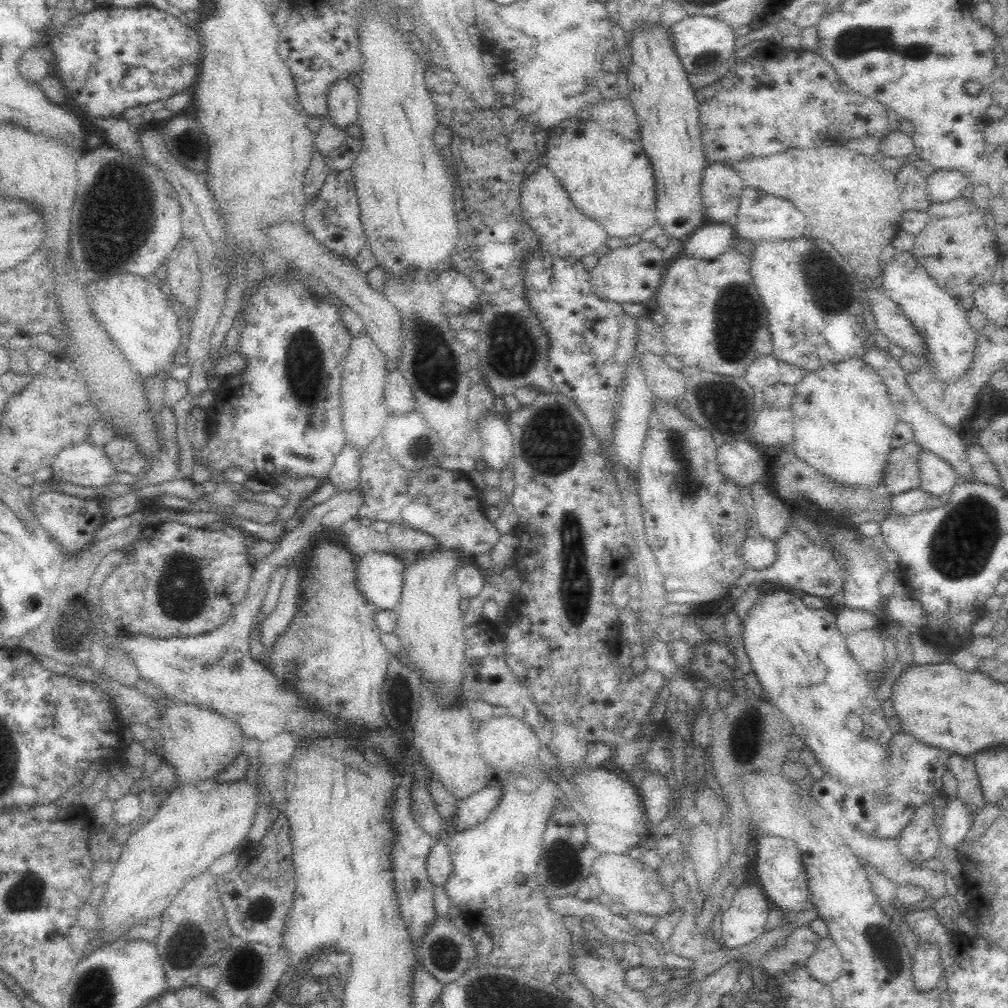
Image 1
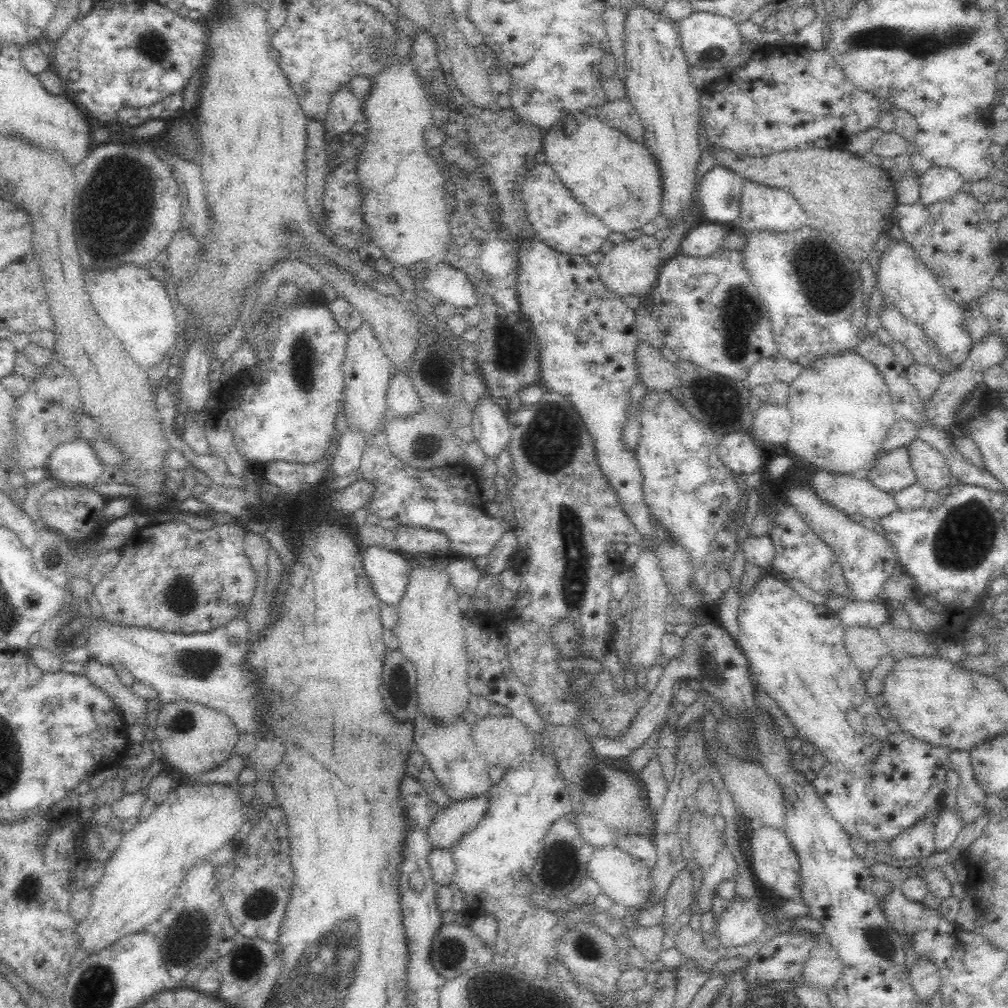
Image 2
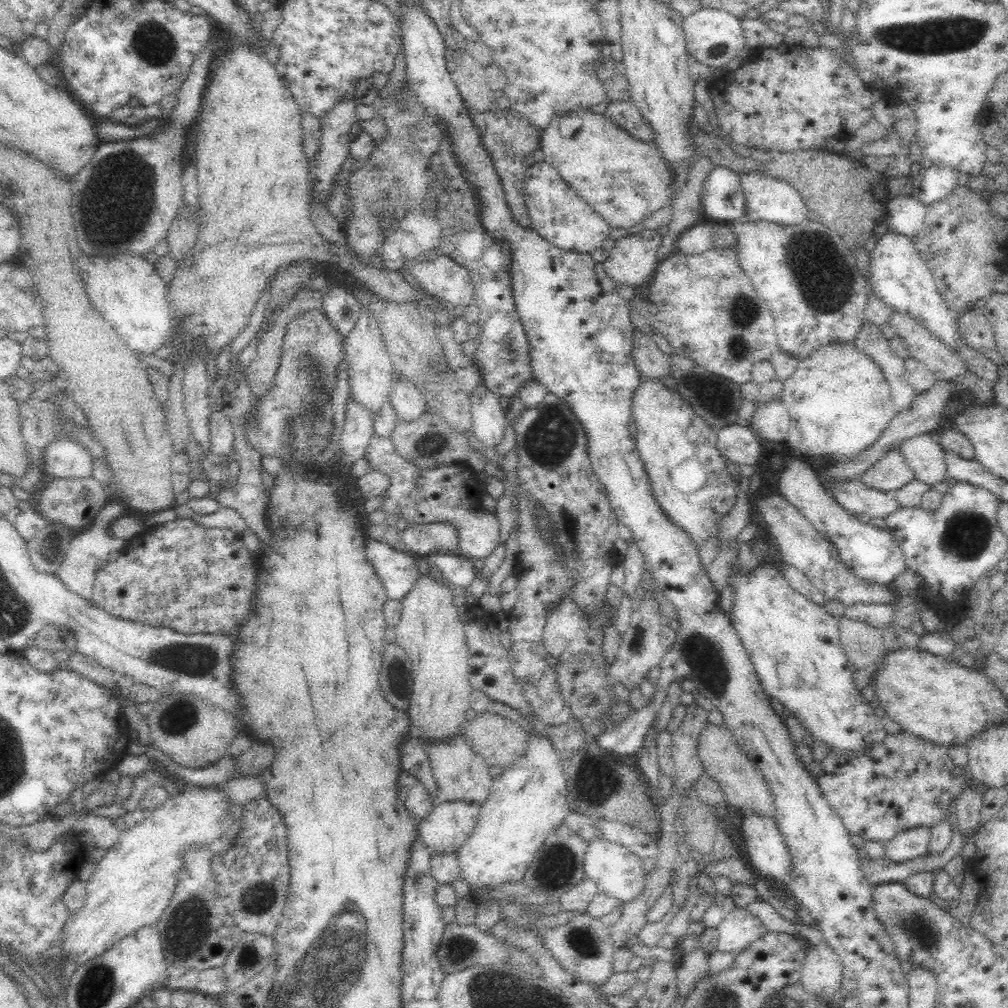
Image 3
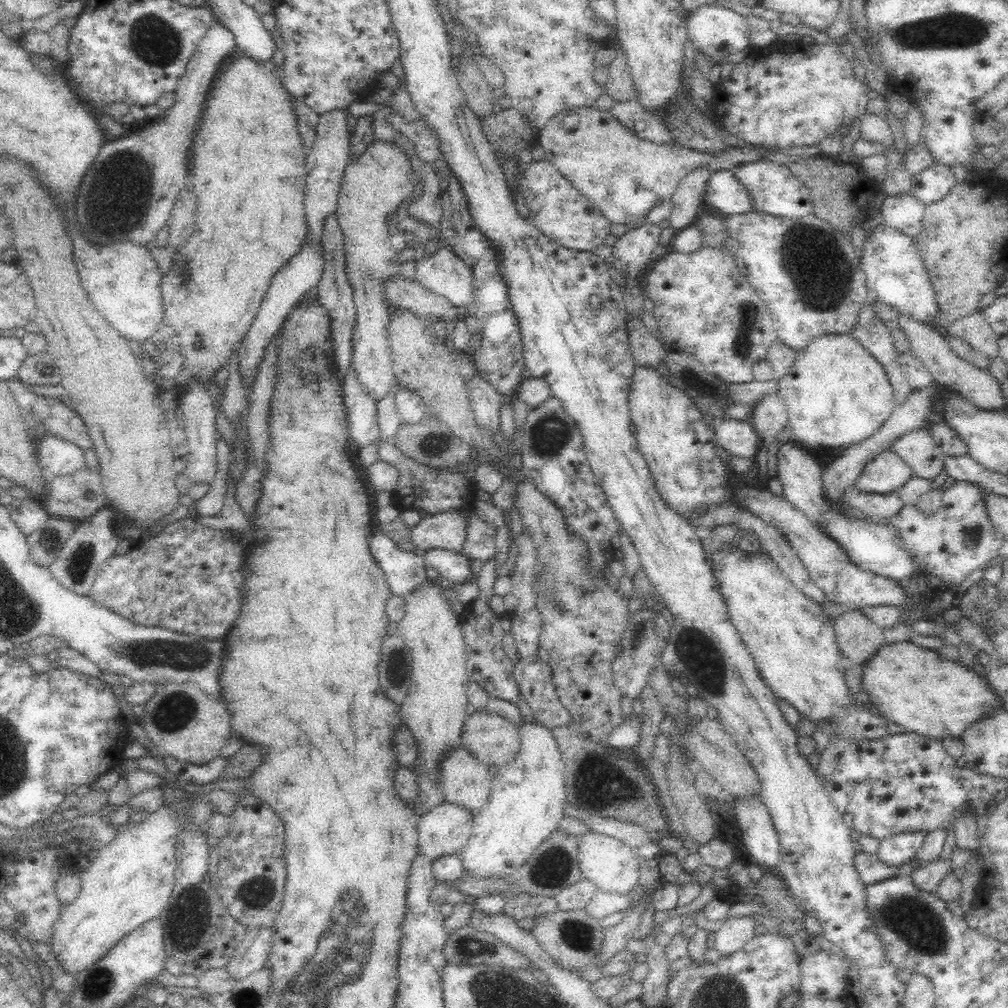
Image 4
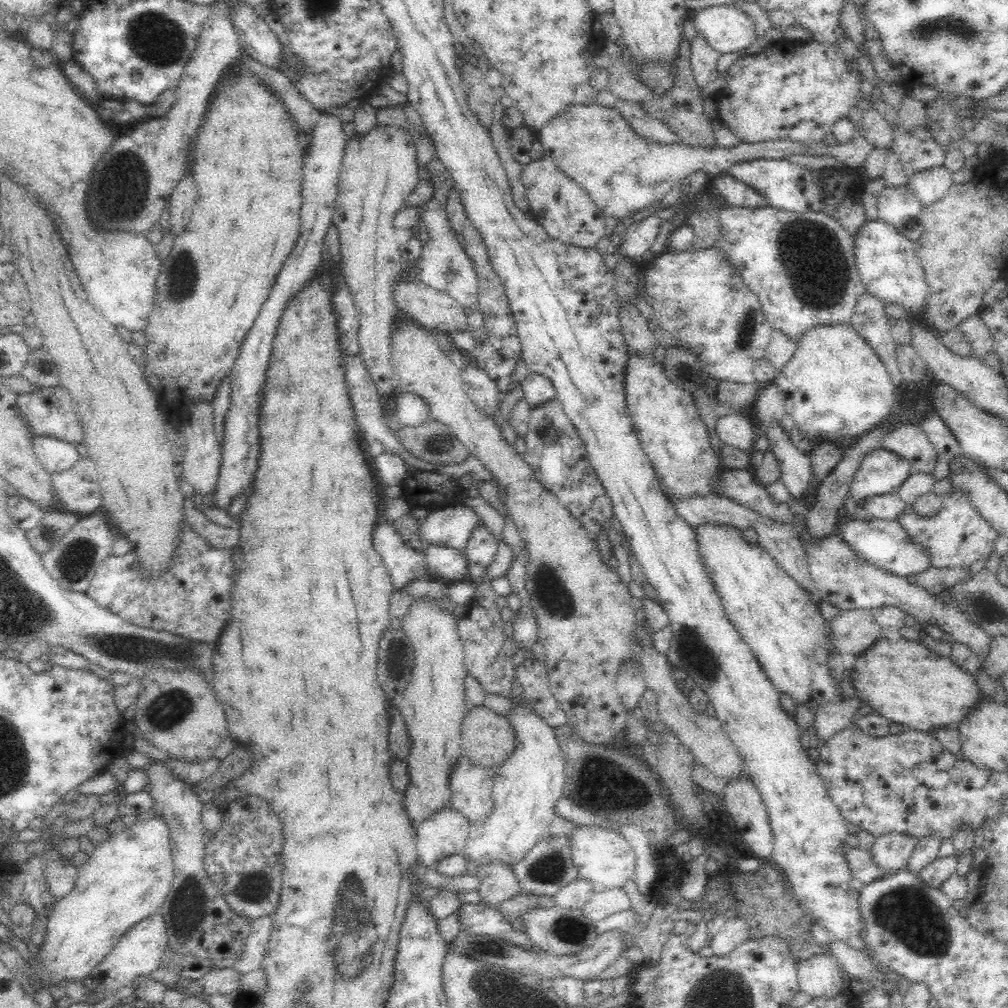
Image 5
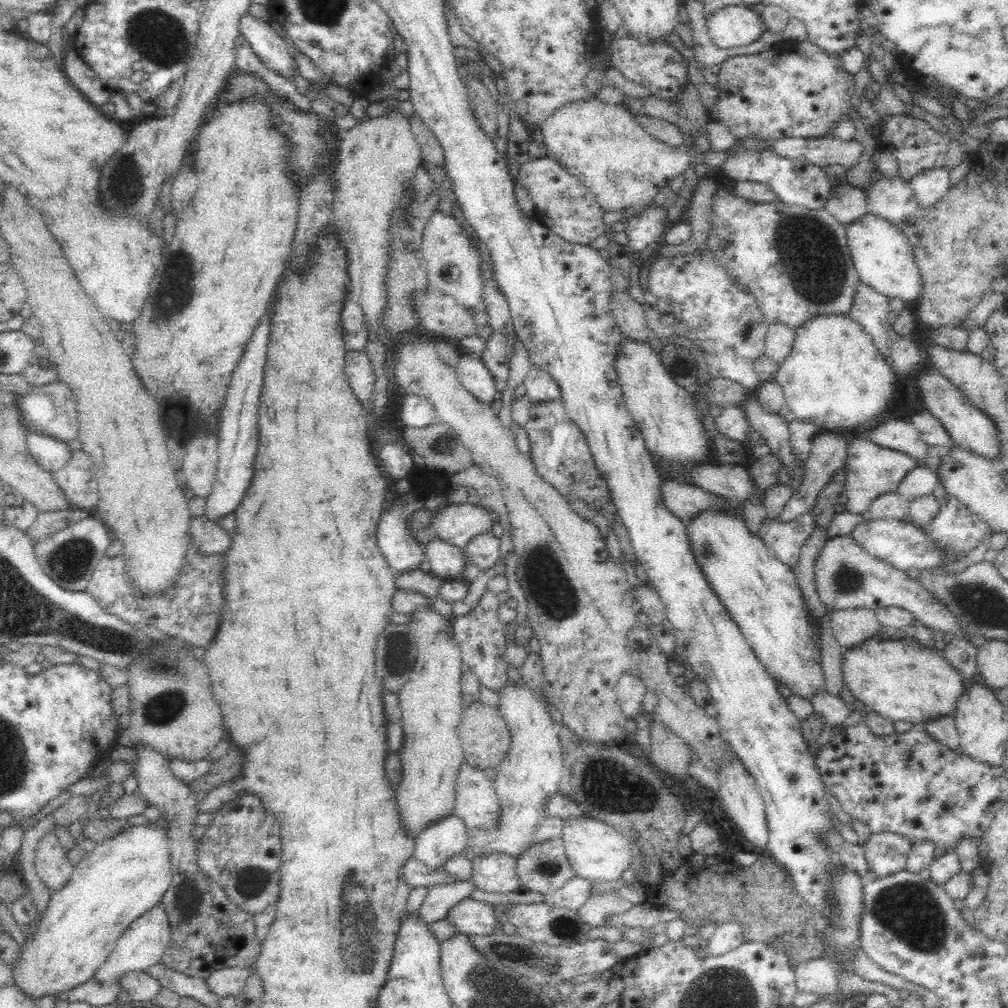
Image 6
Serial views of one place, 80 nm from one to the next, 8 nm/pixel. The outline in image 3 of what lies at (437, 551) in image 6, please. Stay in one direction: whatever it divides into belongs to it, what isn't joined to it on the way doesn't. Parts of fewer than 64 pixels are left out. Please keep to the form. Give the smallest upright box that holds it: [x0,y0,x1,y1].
[422,552,476,590]

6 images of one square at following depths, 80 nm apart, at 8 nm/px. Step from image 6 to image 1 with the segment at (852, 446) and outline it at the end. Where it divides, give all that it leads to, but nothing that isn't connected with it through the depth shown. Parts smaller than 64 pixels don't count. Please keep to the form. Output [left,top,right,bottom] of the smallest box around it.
[881,441,924,495]

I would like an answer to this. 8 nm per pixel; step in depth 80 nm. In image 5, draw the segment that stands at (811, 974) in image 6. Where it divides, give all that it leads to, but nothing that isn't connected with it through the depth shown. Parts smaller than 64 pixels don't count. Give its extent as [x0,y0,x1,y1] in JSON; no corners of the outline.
[797,952,844,998]

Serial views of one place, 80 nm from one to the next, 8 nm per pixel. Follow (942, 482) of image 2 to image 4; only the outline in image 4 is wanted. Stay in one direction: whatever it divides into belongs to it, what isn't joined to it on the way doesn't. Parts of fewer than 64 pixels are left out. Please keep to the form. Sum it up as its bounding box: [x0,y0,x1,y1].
[889,429,946,481]

